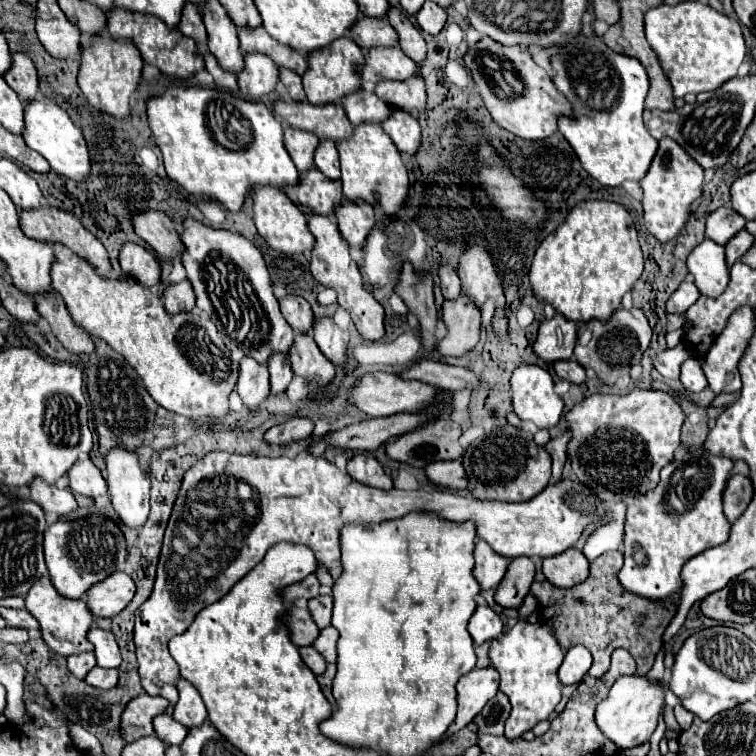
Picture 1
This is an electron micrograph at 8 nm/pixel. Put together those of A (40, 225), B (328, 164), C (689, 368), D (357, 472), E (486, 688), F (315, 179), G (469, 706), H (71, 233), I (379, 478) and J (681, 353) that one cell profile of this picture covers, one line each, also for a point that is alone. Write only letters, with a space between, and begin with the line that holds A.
A H
B
C
D I
E G
F
J

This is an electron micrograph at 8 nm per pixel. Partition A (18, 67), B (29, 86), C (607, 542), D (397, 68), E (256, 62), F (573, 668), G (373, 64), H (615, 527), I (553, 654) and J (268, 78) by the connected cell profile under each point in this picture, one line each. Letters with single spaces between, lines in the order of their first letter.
A B
C H
D G
E J
F
I

